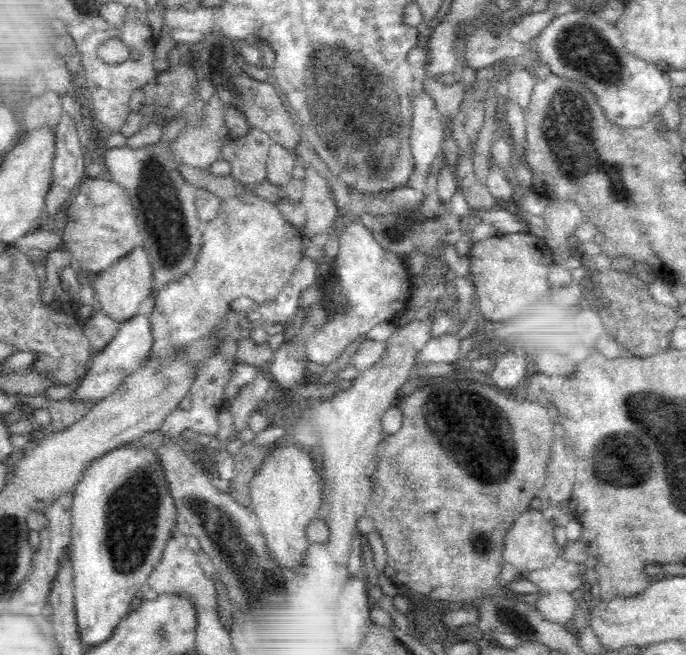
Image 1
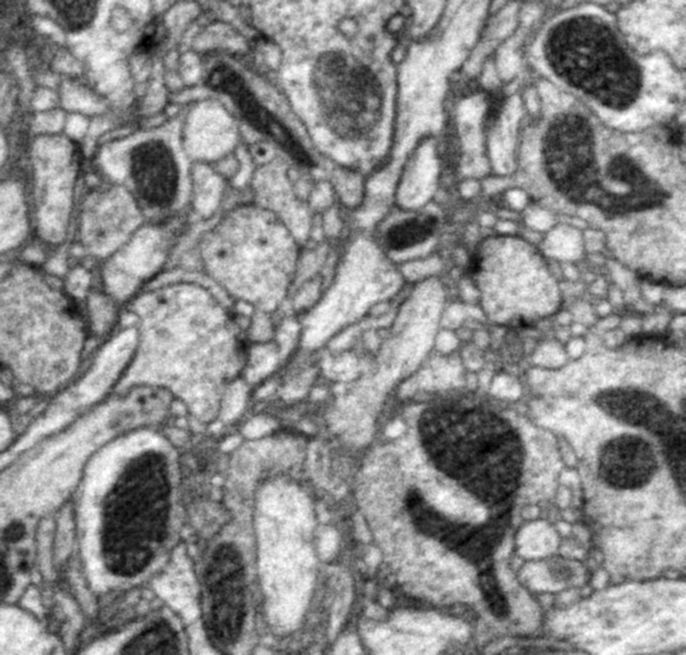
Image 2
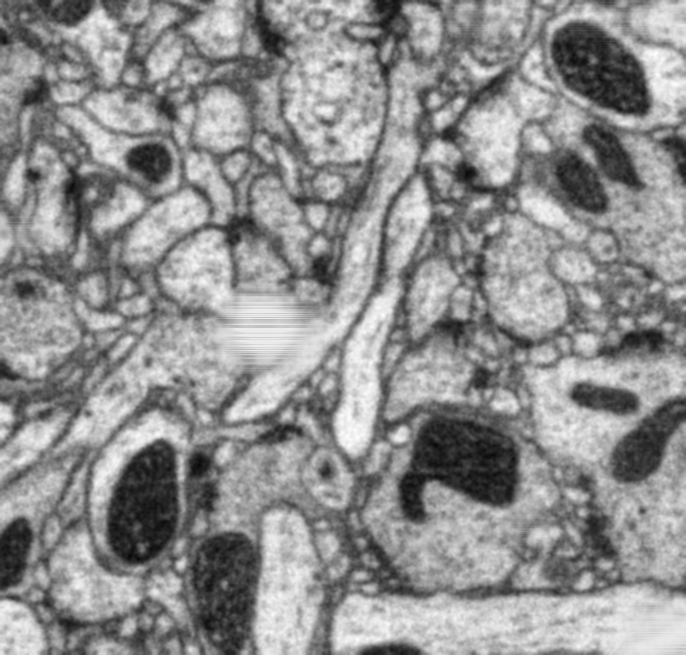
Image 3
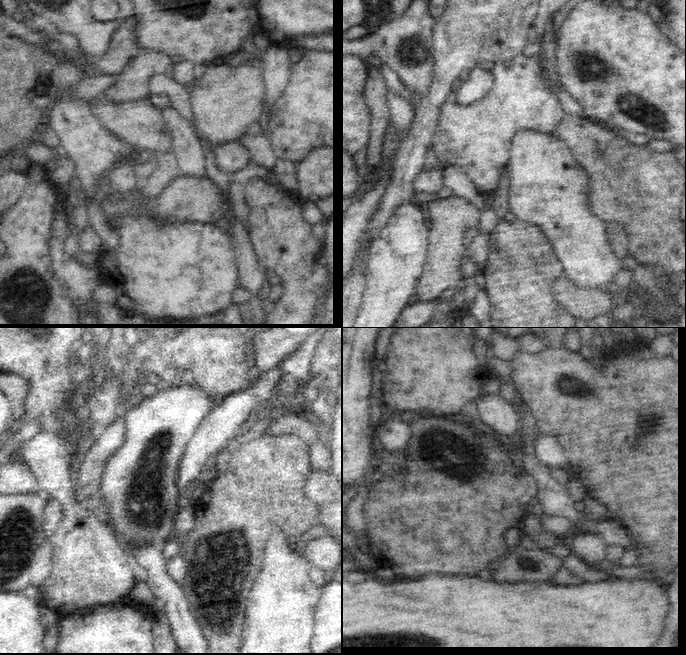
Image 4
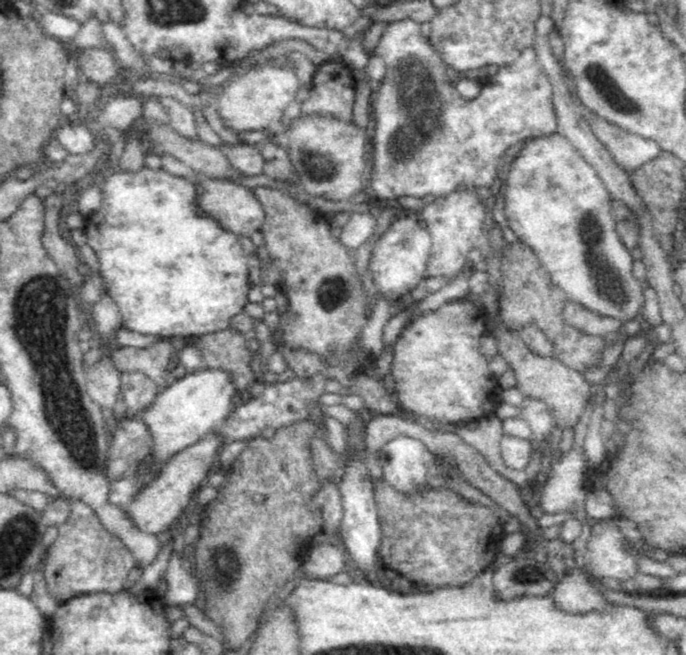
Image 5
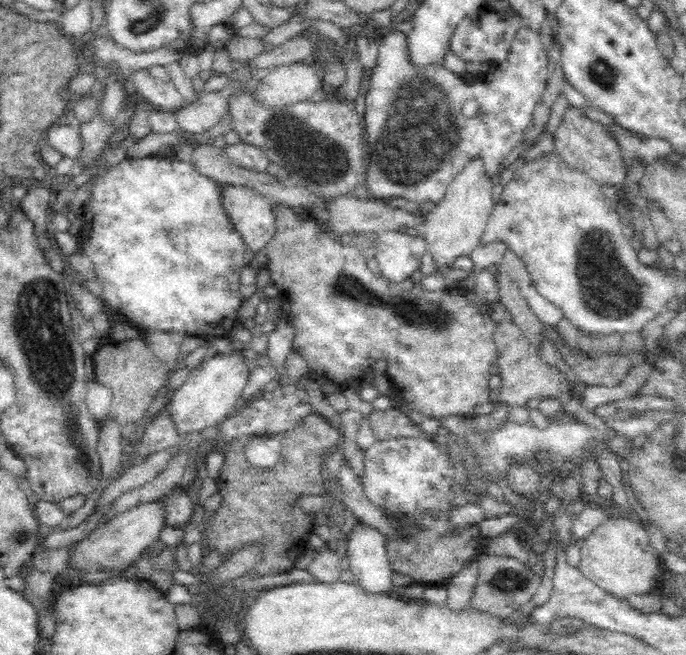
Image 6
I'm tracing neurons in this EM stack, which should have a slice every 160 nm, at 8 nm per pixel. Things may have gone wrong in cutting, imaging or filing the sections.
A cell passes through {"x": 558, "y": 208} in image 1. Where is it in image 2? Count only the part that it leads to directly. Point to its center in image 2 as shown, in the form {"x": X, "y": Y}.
{"x": 563, "y": 242}

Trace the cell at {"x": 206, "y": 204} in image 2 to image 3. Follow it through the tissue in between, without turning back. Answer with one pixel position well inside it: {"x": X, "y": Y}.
{"x": 202, "y": 171}

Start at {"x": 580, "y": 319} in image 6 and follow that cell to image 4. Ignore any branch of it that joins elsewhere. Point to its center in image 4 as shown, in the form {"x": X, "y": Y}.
{"x": 545, "y": 188}

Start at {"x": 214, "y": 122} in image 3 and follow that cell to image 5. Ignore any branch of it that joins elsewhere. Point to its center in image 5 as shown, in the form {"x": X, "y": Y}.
{"x": 256, "y": 100}

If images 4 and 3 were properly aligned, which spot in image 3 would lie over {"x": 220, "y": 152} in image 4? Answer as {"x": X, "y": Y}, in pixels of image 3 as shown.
{"x": 230, "y": 156}

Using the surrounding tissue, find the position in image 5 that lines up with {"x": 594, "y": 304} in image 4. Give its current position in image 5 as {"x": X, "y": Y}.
{"x": 596, "y": 305}

